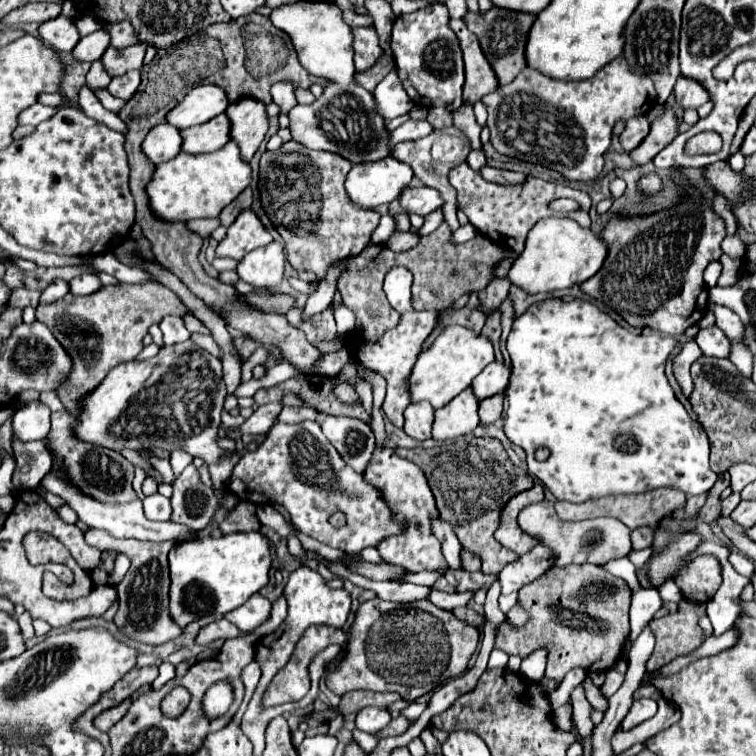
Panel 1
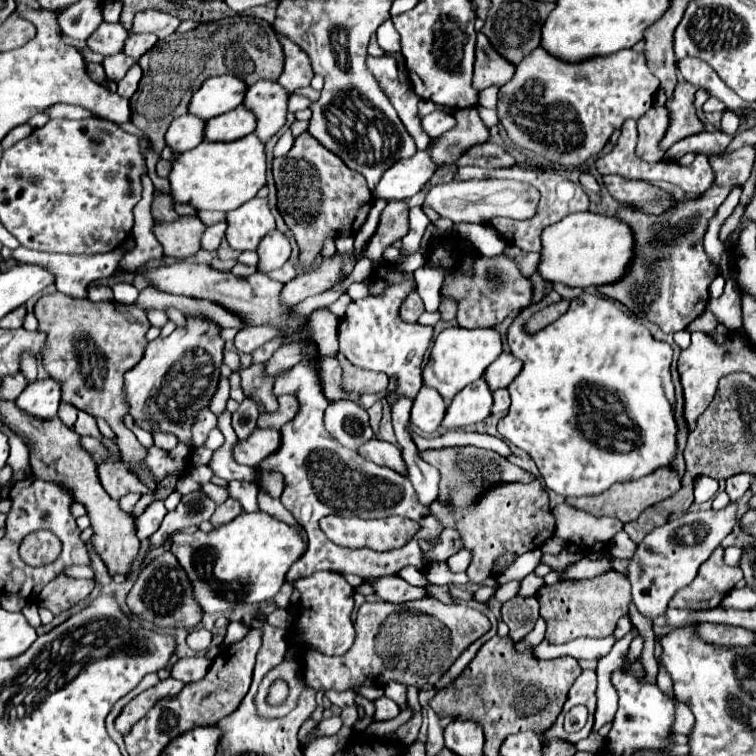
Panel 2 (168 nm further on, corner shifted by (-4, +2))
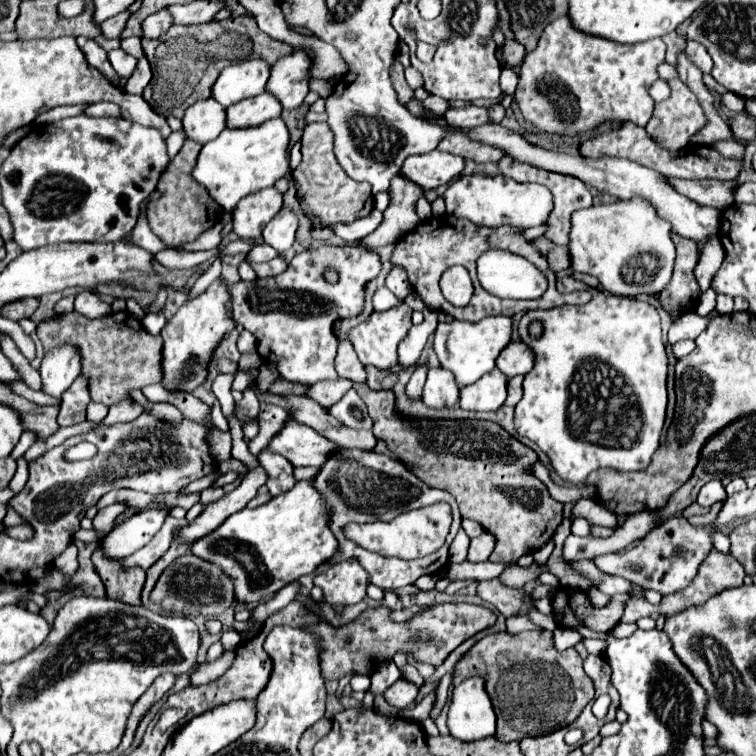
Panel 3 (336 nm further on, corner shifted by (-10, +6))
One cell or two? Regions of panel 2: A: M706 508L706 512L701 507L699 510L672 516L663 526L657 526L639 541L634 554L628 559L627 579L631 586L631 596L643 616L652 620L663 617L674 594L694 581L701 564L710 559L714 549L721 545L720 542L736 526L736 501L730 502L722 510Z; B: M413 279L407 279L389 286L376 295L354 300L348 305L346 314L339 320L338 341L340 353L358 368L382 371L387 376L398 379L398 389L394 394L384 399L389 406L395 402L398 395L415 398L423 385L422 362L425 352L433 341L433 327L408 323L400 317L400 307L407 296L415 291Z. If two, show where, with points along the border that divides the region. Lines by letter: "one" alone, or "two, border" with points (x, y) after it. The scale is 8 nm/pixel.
A: one
B: one

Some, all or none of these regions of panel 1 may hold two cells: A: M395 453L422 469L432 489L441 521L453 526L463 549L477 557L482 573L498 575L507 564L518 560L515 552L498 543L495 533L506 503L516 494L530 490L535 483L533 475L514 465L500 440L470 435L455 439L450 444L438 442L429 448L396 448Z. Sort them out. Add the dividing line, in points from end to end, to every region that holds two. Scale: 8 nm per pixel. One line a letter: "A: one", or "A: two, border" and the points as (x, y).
A: one

